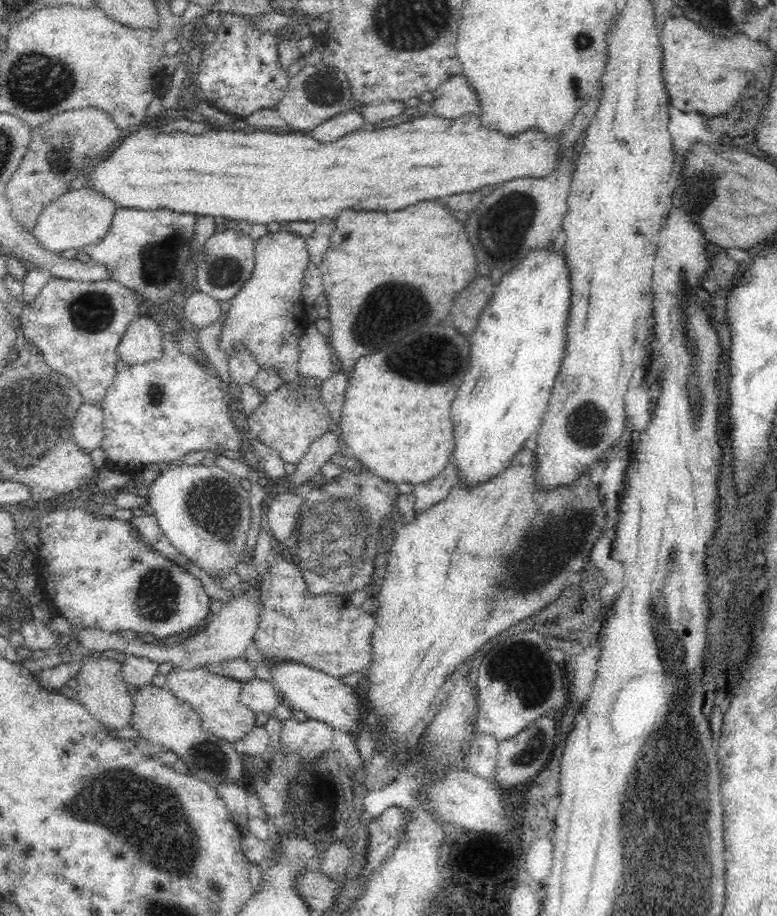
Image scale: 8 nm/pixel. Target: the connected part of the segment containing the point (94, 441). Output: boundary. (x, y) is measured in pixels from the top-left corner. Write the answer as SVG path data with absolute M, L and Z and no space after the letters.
M82 403L72 420L74 443L86 454L101 448L104 438L103 410L100 404Z

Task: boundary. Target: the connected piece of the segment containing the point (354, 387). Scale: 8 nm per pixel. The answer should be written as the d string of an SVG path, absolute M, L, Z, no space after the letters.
M378 352L360 357L345 387L344 403L340 414L340 440L344 440L352 456L358 459L378 478L417 485L435 479L451 462L452 419L450 410L457 390L452 386L428 386L426 382L414 382L398 376L386 364L386 358Z

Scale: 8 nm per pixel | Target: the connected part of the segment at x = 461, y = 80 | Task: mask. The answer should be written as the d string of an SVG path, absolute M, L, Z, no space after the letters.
M462 73L437 86L432 94L429 115L454 120L462 115L477 114L480 111L477 92L468 84Z

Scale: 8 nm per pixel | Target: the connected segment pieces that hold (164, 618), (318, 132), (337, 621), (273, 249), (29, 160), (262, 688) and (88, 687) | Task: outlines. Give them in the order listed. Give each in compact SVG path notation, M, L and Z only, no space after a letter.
M56 510L50 512L46 516L42 516L40 520L35 521L38 528L38 566L40 566L40 573L37 575L38 585L44 599L47 601L49 607L59 616L64 617L72 626L79 629L100 629L102 632L110 632L118 634L120 631L131 630L136 635L150 634L156 640L167 639L174 637L185 630L190 633L201 628L208 620L208 609L210 606L210 597L204 591L202 584L194 576L188 574L186 570L178 568L172 560L161 556L159 552L152 550L152 547L146 545L144 541L140 541L135 532L131 528L129 522L122 522L122 520L114 520L103 516L92 516L88 512L82 510Z
M358 109L340 113L311 129L311 137L324 144L334 142L342 136L363 129L363 118Z
M280 557L268 565L267 592L253 637L263 661L295 660L337 679L364 671L370 661L374 615L357 609L346 596L308 597L301 572Z
M284 230L276 234L266 233L260 240L255 241L255 267L252 276L240 292L229 300L230 309L224 314L217 341L219 350L225 354L227 360L238 351L248 351L248 355L252 355L252 359L256 361L258 370L276 371L276 375L280 377L280 384L292 387L292 391L298 395L298 401L307 401L309 396L304 388L311 383L317 383L299 371L299 340L305 333L306 324L313 317L303 301L302 278L308 262L306 241L294 233Z
M83 108L58 113L32 130L28 154L12 175L6 187L6 198L12 209L14 220L26 231L33 234L38 217L46 206L59 196L72 190L70 184L84 170L98 162L114 142L118 142L120 129L110 116L101 110Z
M254 677L243 685L241 701L254 714L266 714L272 716L280 703L275 685L271 681L264 681Z
M87 658L81 664L77 674L79 694L77 700L87 708L96 720L102 723L106 730L126 728L132 726L134 708L133 694L128 691L126 681L121 673L120 660L106 658Z

